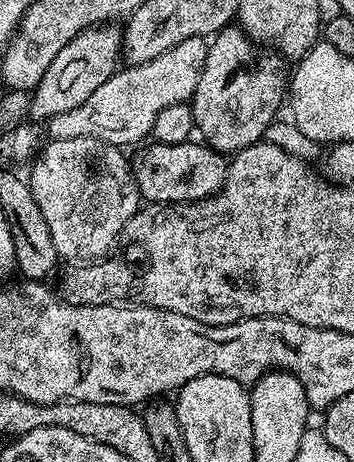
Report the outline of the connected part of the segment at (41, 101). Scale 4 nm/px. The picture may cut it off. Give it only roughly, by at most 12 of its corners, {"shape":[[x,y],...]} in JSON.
{"shape":[[116,24],[85,29],[43,71],[29,117],[75,111],[122,64]]}

